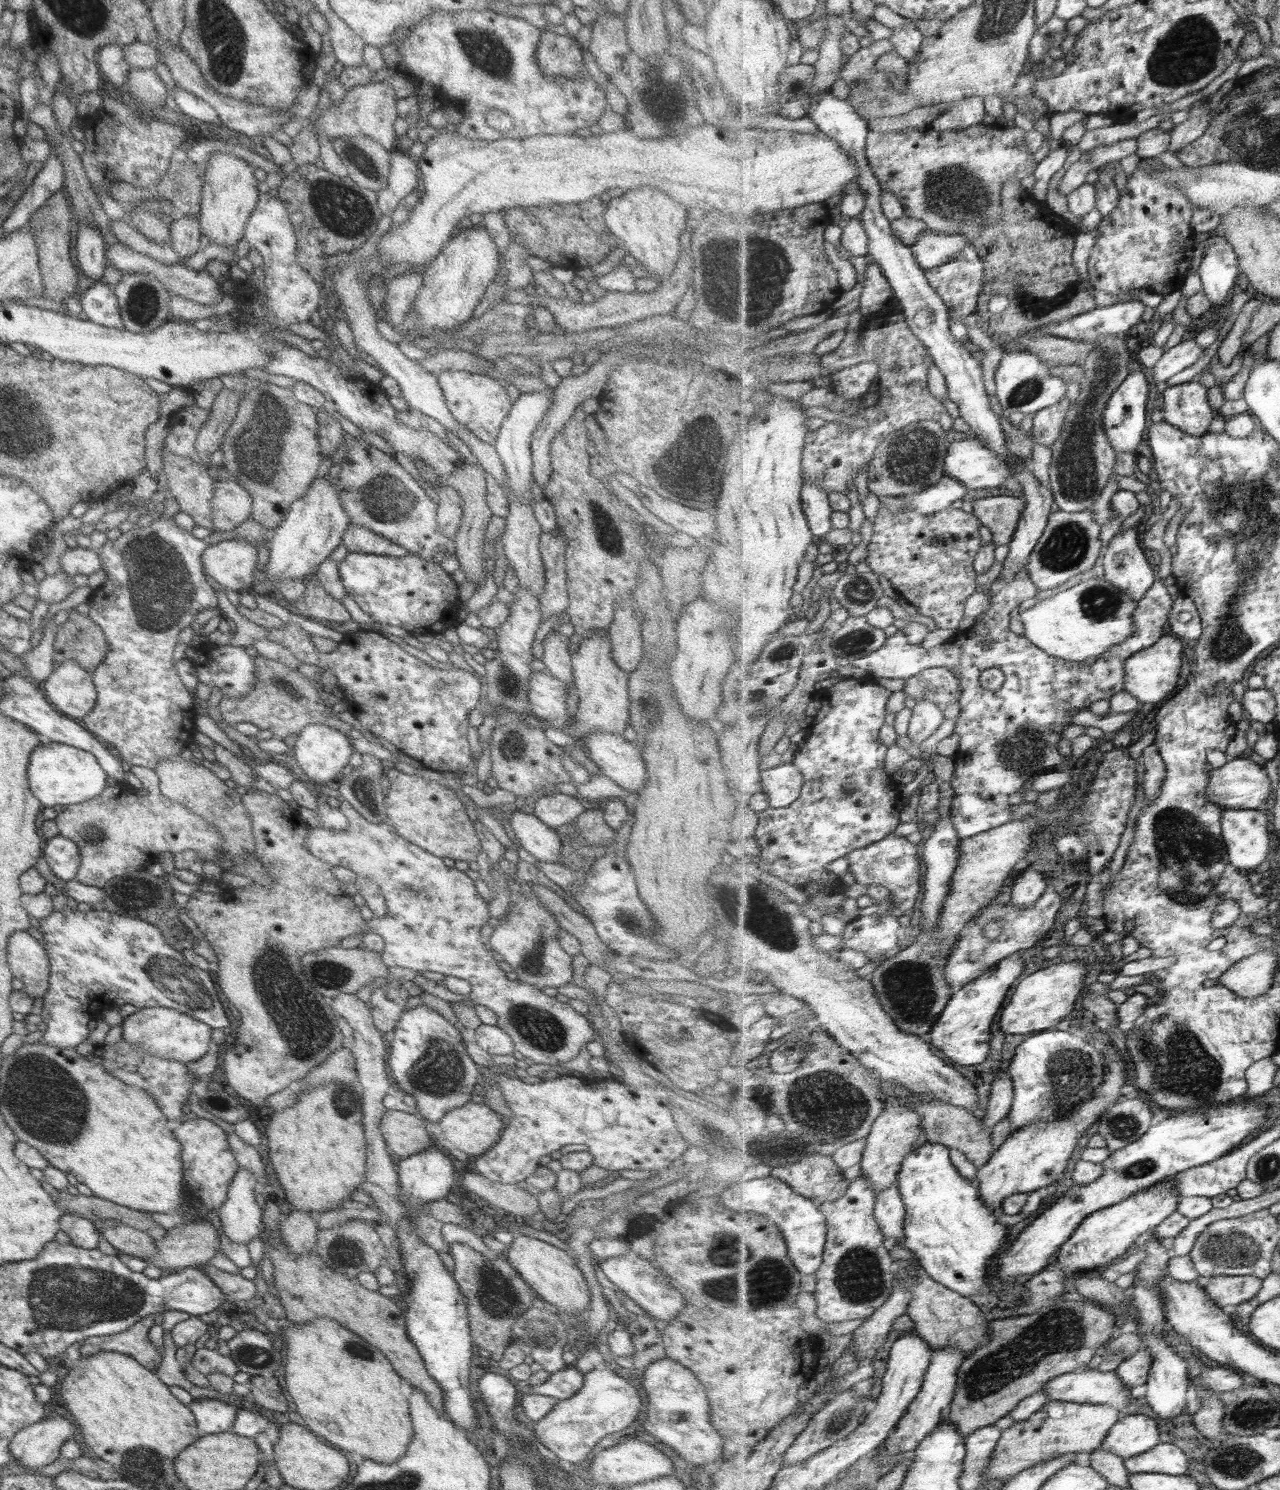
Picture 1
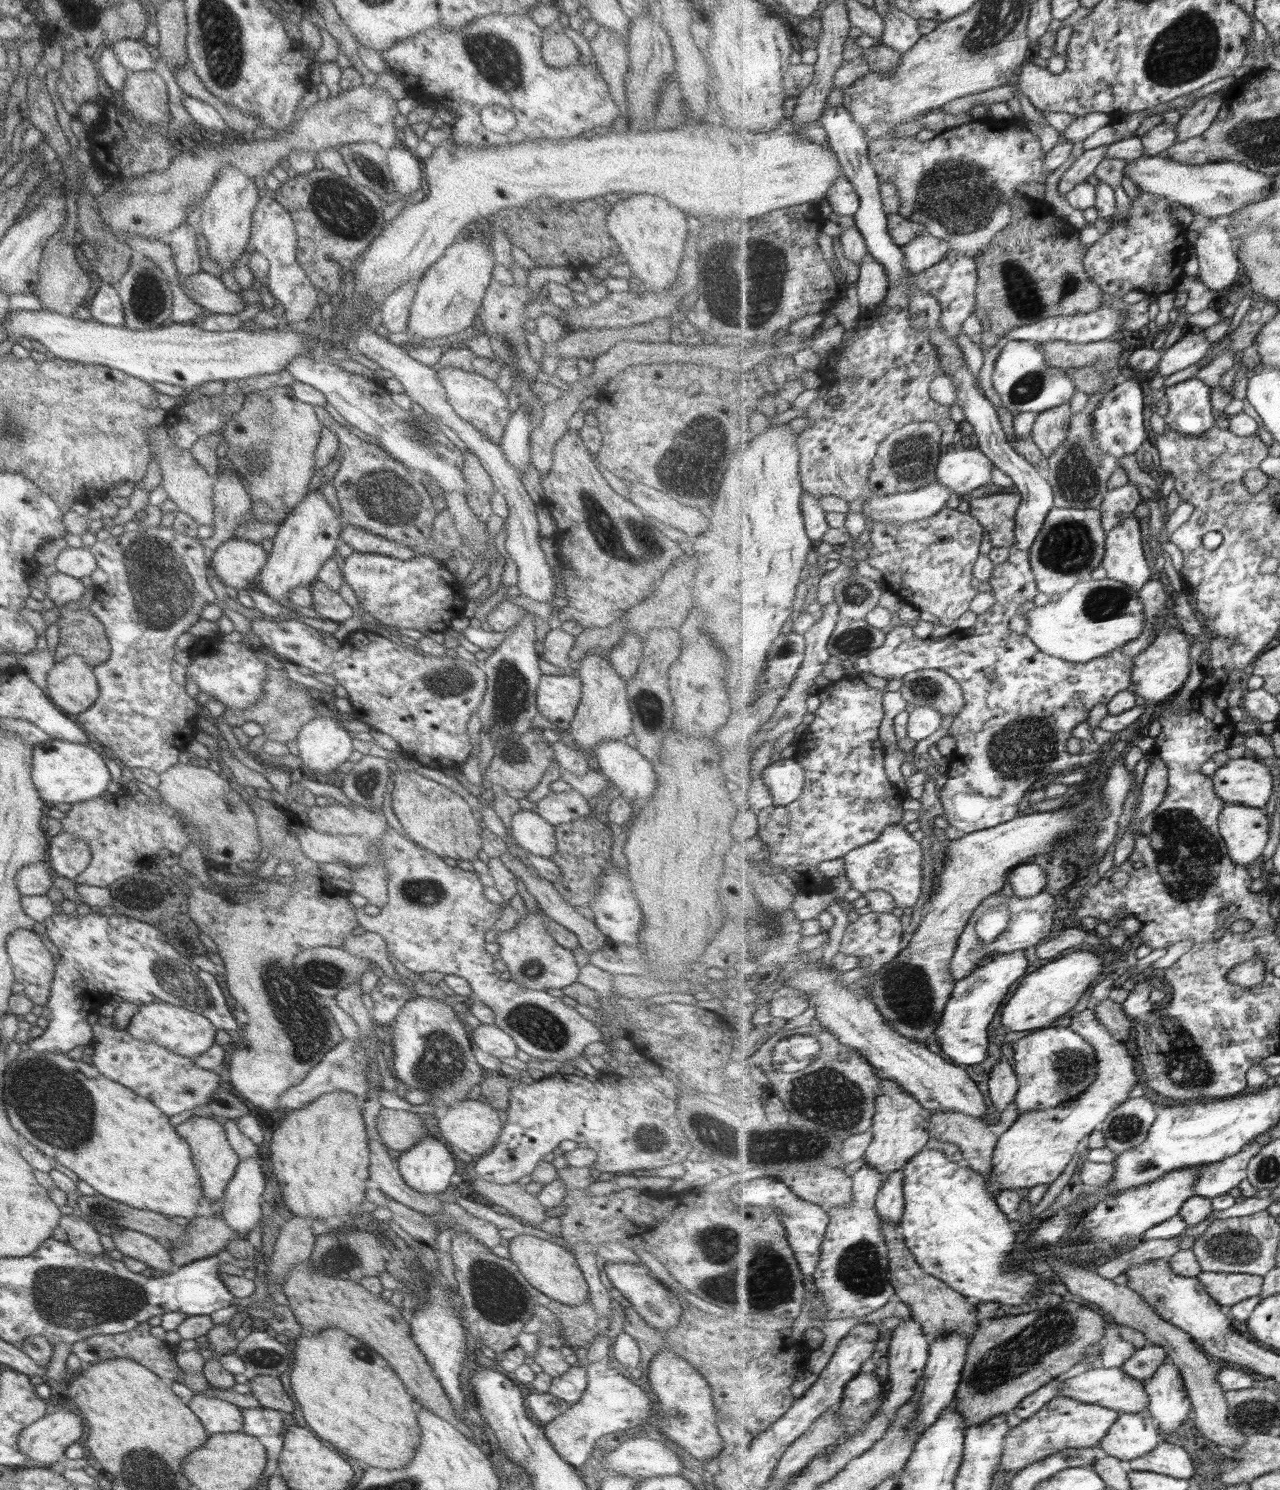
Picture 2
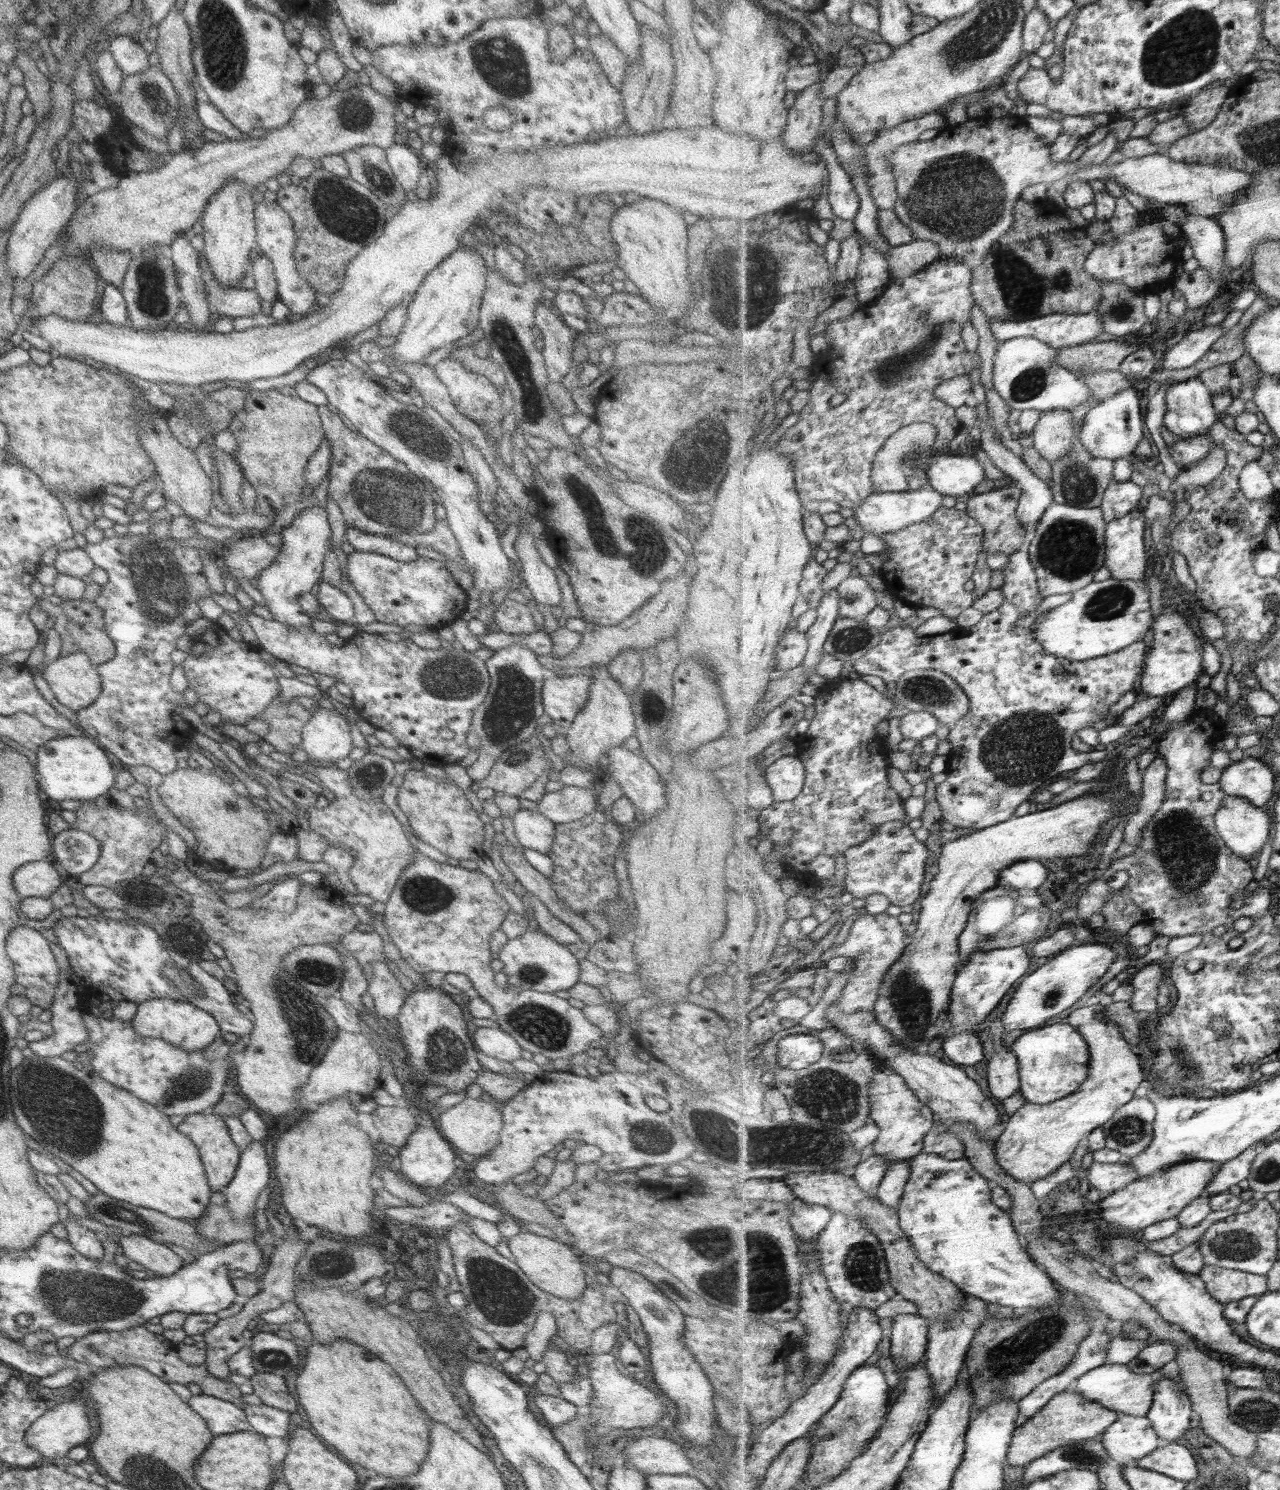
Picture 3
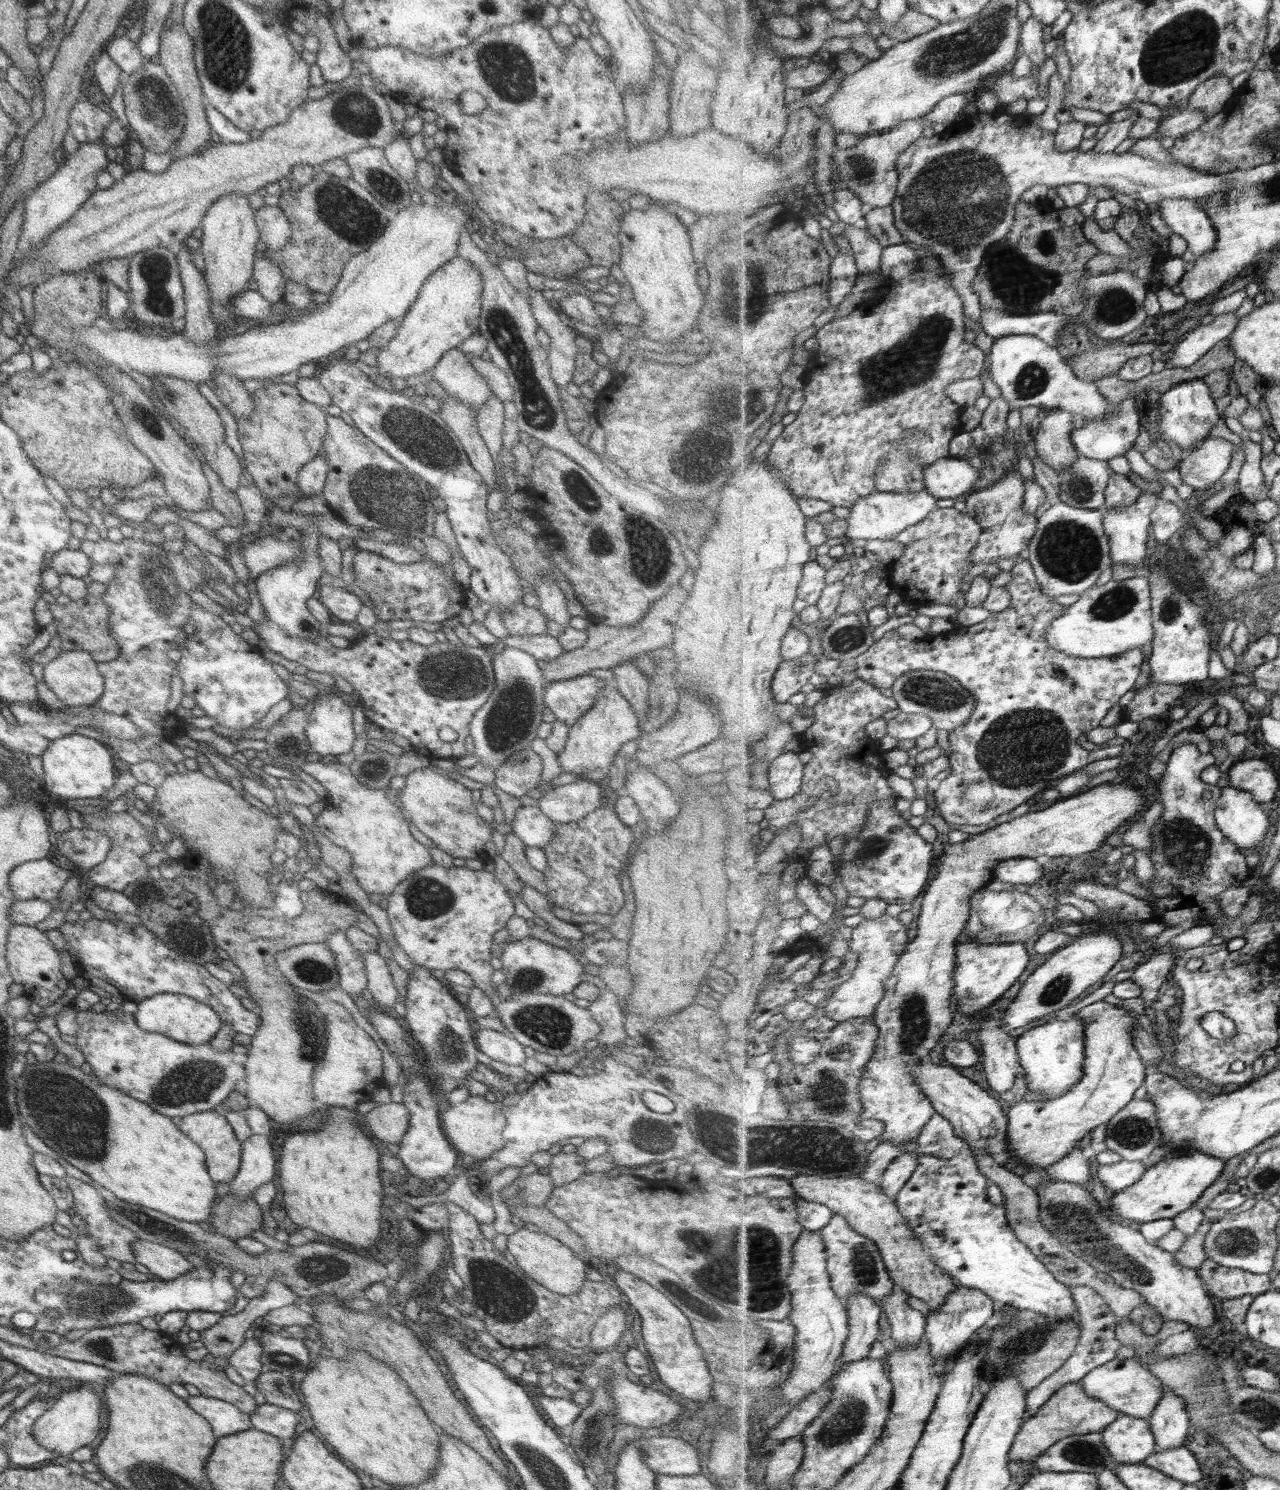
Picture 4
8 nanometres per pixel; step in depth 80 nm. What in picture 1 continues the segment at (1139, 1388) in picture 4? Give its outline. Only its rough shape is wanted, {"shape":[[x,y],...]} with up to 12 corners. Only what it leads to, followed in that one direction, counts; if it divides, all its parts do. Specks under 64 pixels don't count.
{"shape":[[1086,1368],[1043,1387],[1053,1400],[1123,1410],[1131,1392],[1117,1375]]}

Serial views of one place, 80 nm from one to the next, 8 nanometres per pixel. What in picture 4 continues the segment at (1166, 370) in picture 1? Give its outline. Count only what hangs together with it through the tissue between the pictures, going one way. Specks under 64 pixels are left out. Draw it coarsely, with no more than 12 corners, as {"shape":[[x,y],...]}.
{"shape":[[1235,311],[1199,324],[1167,366],[1189,368],[1238,325]]}

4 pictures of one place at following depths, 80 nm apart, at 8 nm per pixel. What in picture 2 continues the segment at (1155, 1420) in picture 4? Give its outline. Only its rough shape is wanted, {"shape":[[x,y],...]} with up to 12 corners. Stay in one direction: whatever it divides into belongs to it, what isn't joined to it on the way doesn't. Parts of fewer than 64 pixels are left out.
{"shape":[[1168,1358],[1145,1382],[1160,1432],[1181,1430],[1193,1408]]}

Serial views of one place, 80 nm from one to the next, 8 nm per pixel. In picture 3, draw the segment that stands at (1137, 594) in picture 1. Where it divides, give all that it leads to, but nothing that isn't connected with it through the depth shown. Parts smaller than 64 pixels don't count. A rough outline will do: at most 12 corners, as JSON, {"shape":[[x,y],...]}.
{"shape":[[1143,506],[1106,523],[1106,568],[1145,580]]}

